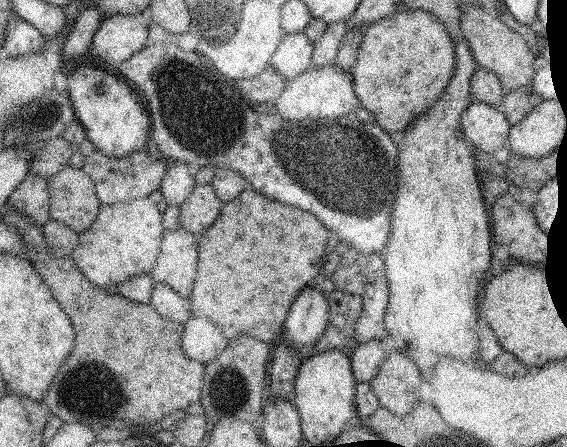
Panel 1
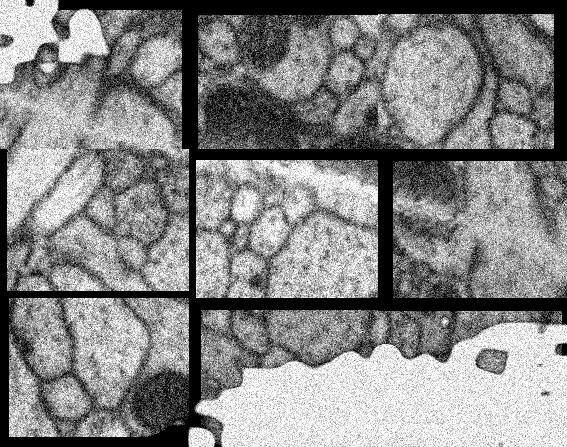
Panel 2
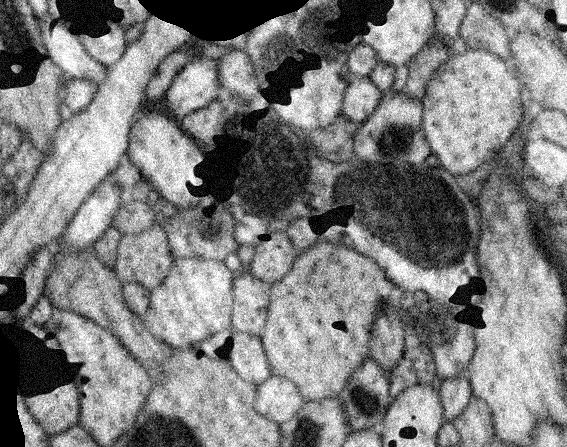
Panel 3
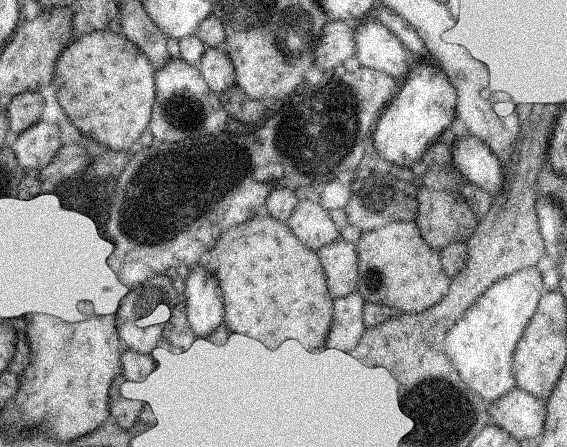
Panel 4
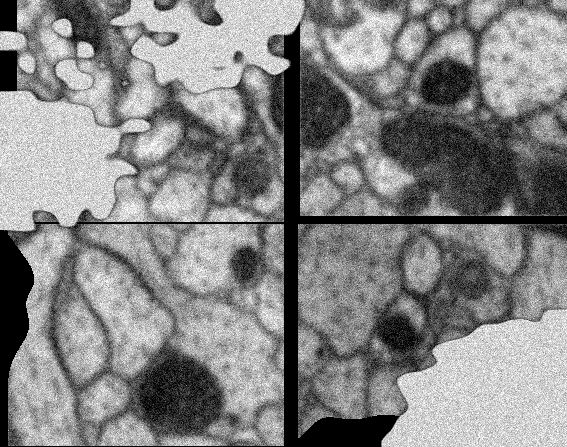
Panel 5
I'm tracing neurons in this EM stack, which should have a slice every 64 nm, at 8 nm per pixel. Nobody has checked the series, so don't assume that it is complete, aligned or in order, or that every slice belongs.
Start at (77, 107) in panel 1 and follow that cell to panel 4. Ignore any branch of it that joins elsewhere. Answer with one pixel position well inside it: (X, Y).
(421, 111)

